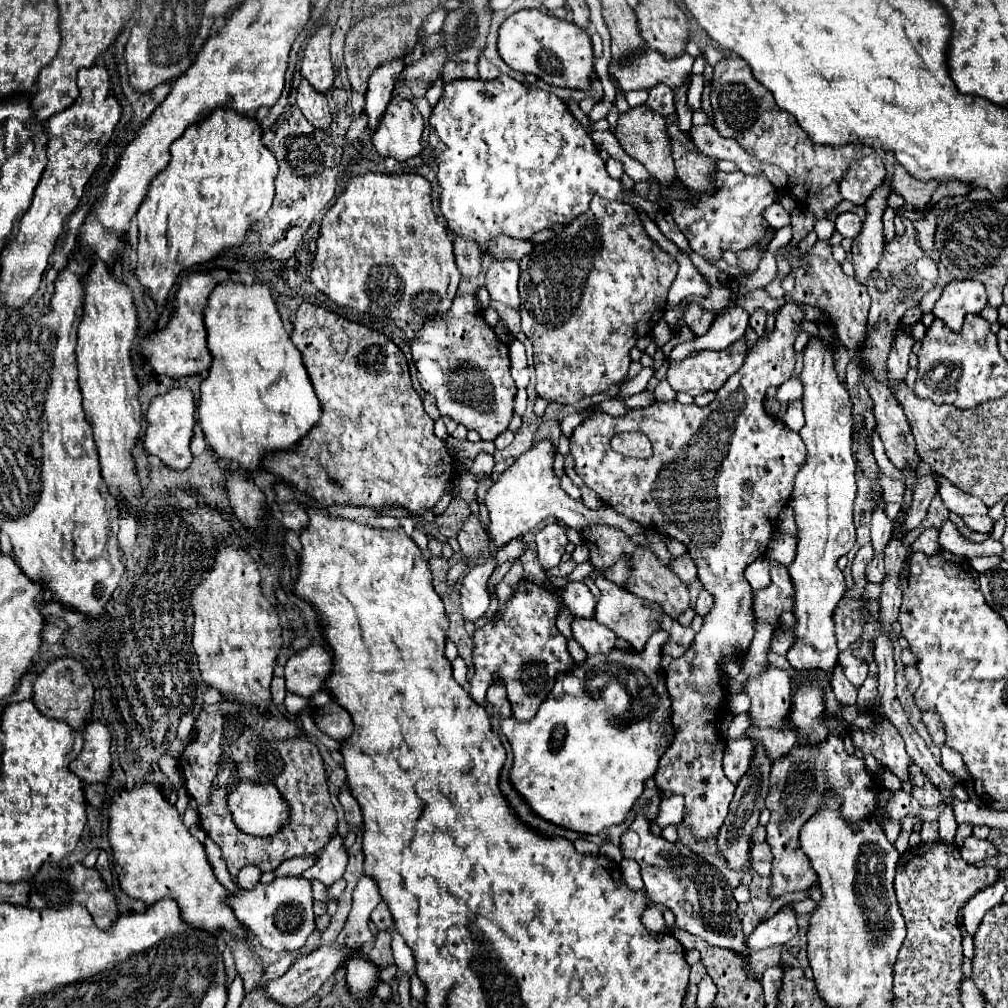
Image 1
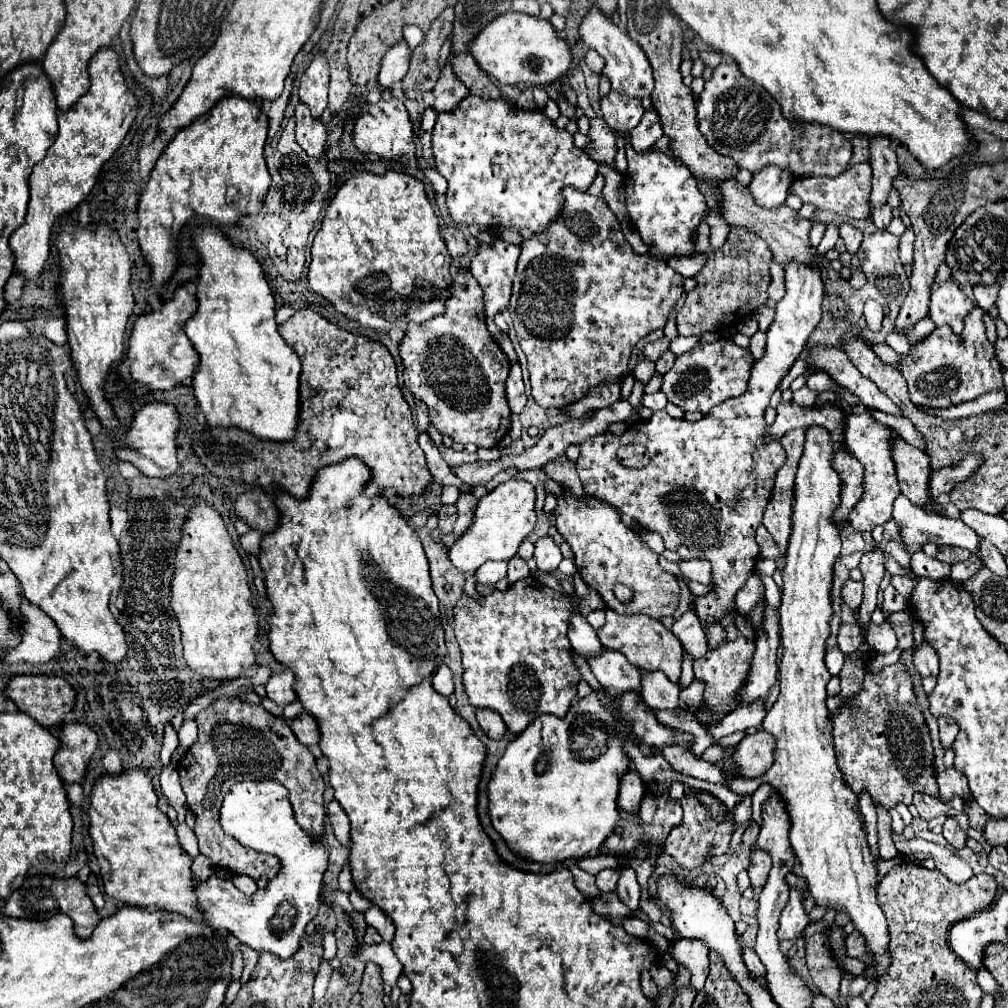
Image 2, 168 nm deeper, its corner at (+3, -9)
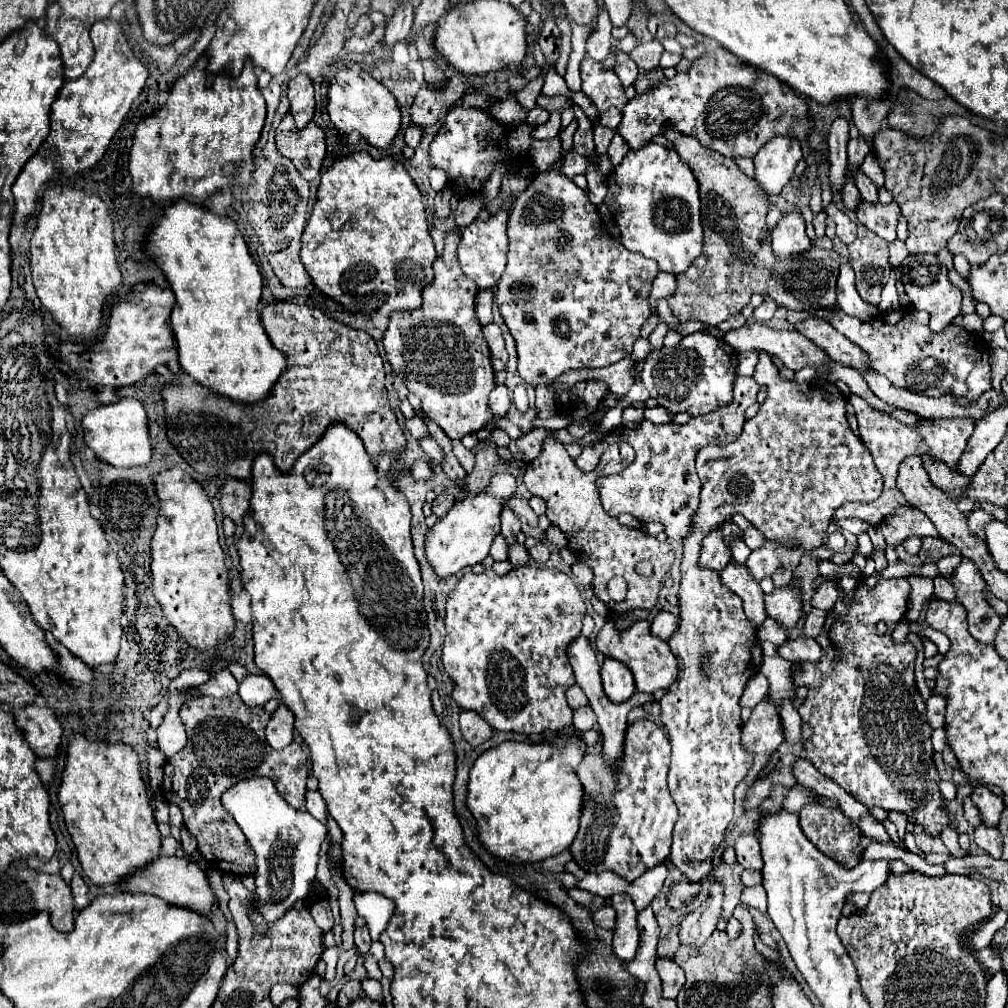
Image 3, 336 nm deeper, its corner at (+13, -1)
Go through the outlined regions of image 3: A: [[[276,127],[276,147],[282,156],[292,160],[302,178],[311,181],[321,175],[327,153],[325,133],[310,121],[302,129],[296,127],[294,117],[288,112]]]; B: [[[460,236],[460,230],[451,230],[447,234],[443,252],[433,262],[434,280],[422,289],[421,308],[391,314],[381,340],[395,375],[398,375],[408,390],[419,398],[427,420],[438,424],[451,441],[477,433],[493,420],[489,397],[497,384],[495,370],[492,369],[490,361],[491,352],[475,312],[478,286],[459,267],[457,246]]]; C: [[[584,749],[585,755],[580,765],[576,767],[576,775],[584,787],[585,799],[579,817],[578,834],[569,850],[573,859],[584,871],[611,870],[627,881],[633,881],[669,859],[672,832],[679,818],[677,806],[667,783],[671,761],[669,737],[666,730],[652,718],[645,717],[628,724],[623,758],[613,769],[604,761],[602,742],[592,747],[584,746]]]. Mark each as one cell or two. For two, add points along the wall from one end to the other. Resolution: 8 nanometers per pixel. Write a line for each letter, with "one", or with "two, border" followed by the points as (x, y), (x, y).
A: one
B: one
C: one

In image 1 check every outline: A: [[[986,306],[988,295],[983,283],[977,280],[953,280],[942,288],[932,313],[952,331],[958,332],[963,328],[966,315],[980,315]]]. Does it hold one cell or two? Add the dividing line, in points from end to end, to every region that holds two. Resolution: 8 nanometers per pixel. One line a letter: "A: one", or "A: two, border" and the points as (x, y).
A: one

